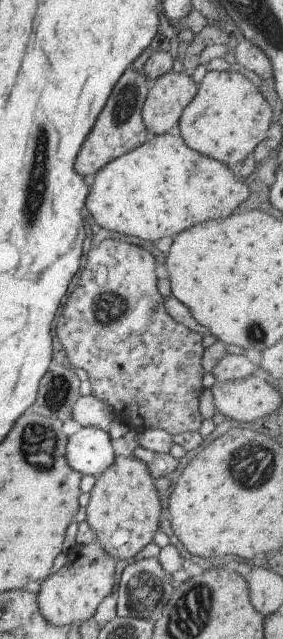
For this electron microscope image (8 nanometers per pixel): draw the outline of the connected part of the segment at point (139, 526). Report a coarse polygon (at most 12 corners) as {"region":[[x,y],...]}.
{"region":[[117,455],[85,521],[103,553],[133,559],[159,530],[147,467]]}

